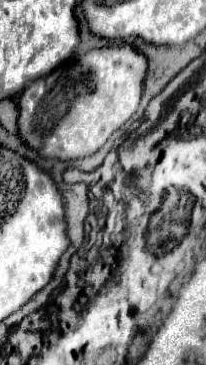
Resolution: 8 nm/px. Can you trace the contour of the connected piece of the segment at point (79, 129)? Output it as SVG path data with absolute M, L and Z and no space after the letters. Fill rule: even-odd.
M127 44L91 50L61 64L45 78L31 82L21 94L17 102L21 140L41 158L79 160L93 156L107 142L107 138L137 112L145 70L147 58ZM73 72L79 72L83 78L87 74L87 86L69 86L67 80Z

